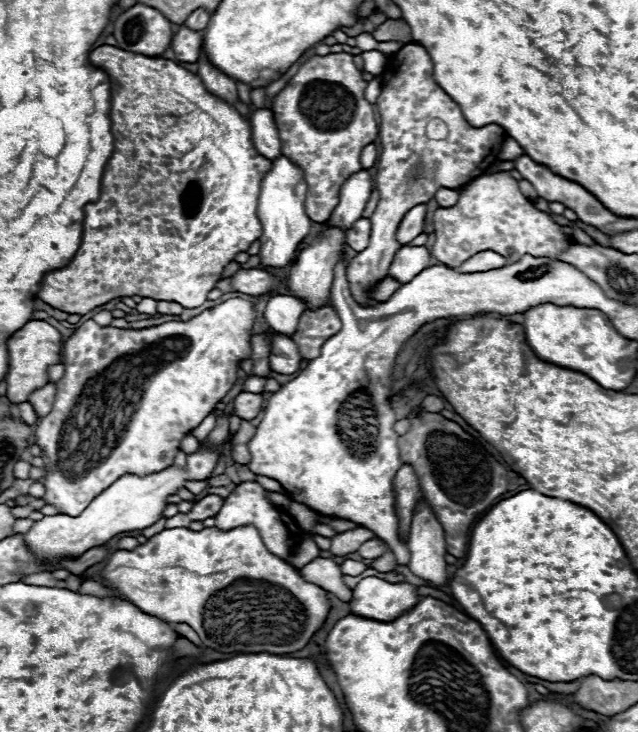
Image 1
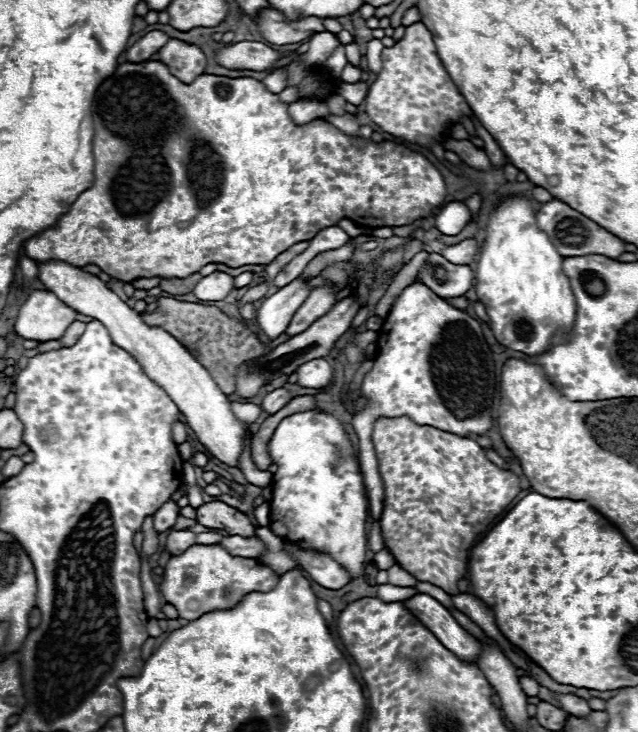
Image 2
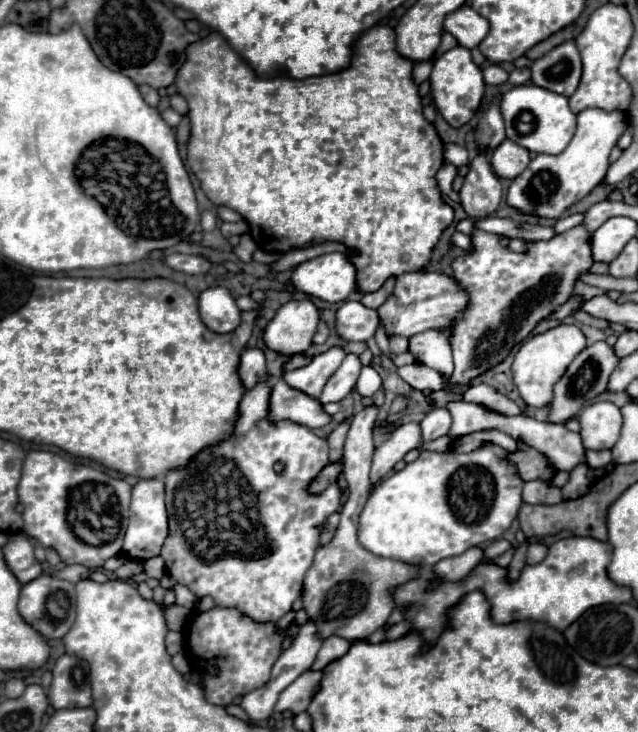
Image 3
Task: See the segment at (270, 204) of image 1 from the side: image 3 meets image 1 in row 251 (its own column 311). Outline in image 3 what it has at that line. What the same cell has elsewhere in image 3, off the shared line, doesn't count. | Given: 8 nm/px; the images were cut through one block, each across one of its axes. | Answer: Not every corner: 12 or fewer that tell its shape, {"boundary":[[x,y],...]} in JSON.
{"boundary":[[334,252],[296,266],[296,290],[344,302],[356,286],[346,254]]}

